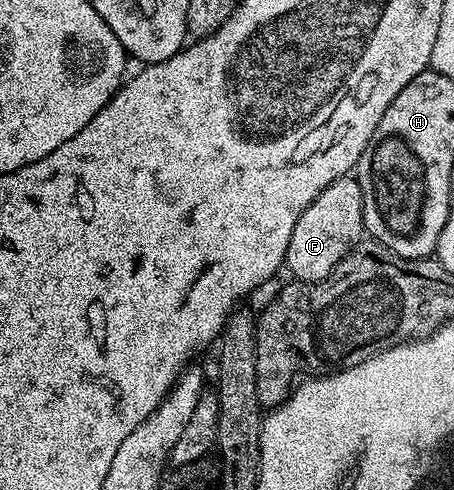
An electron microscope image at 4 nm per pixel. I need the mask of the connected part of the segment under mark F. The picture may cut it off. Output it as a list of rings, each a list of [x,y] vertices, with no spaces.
[[[344,175],[338,181],[326,185],[318,197],[298,217],[294,233],[290,233],[290,245],[286,249],[284,267],[293,280],[317,283],[326,277],[365,238],[364,202],[360,182],[352,175]]]

